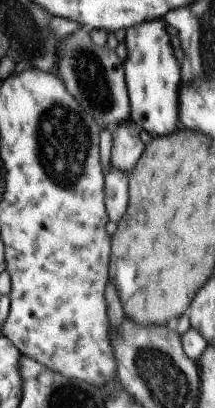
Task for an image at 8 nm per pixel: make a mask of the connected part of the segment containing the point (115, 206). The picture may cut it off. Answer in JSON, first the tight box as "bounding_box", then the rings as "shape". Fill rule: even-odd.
{"bounding_box":[105,165,128,221],"shape":[[[109,165],[105,175],[105,204],[111,221],[120,221],[128,209],[128,175]]]}

